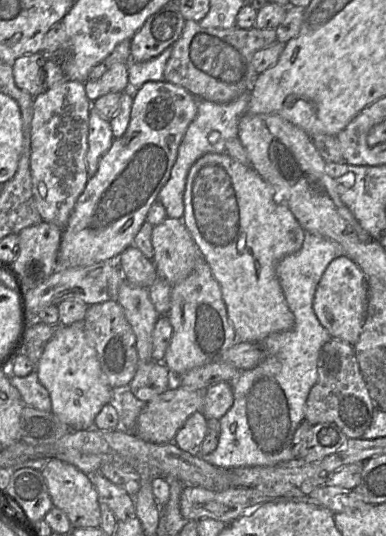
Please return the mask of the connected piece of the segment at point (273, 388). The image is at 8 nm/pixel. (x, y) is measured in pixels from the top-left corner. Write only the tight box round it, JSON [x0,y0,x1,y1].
[200,232,346,469]

